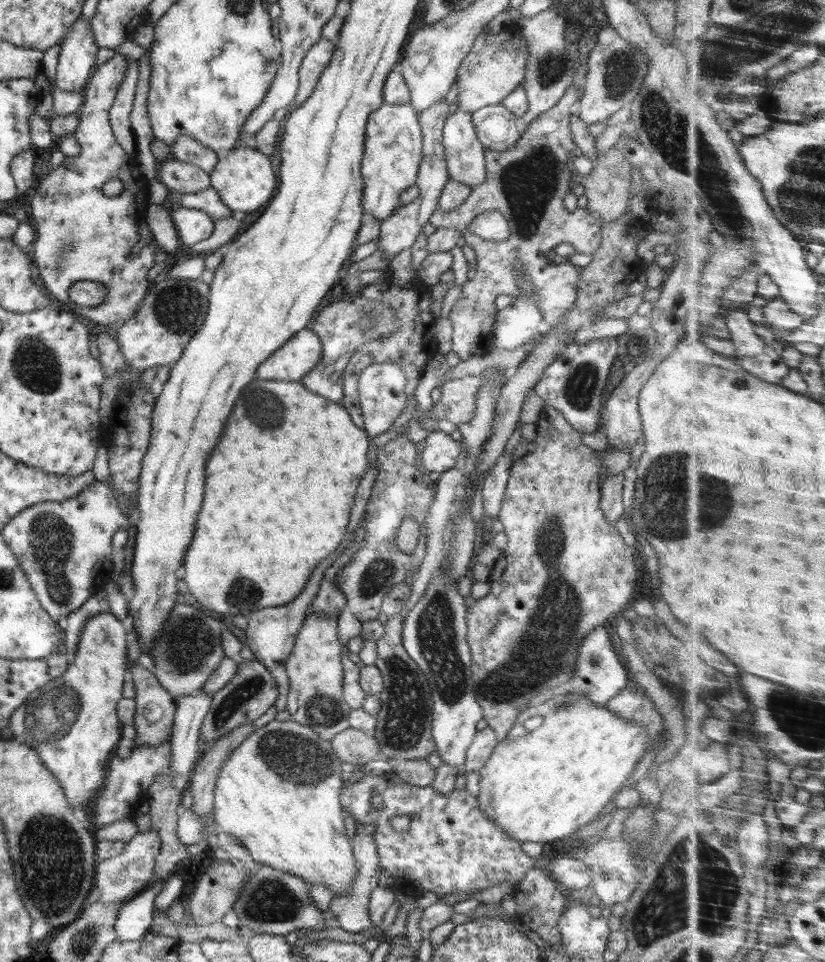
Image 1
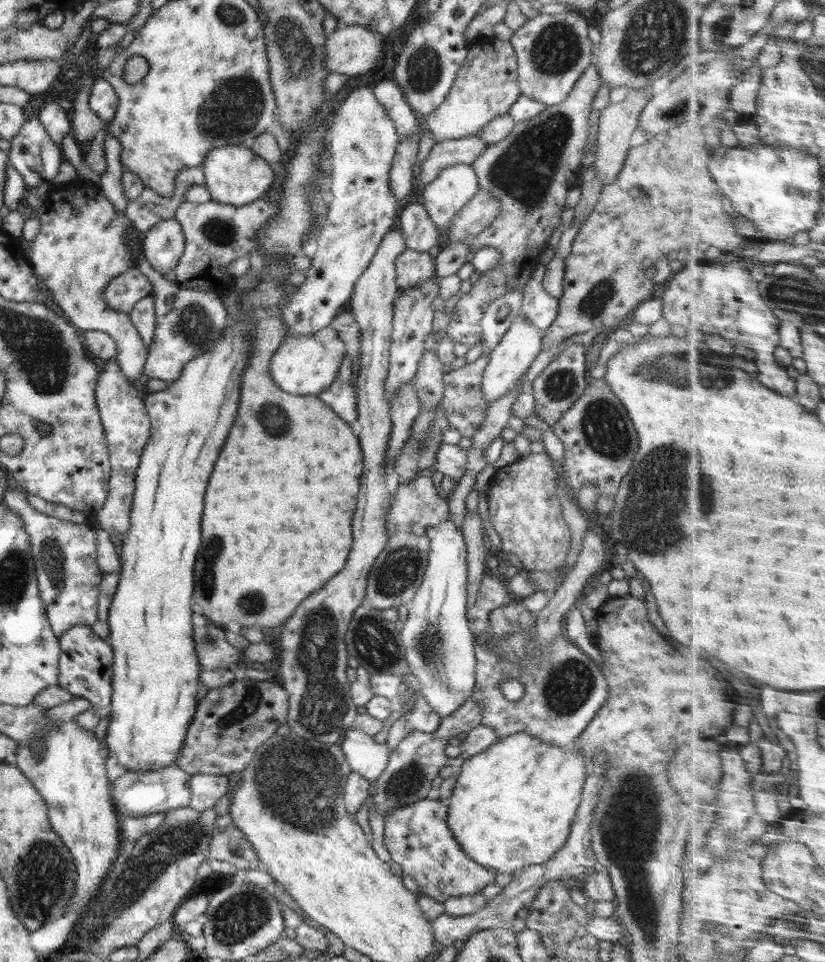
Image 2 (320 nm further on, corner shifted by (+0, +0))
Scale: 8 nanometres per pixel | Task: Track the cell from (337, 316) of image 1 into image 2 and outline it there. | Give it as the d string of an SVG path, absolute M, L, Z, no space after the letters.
M347 356L342 360L334 382L318 394L320 400L325 402L334 412L351 426L357 422L357 394L352 388L353 360Z

